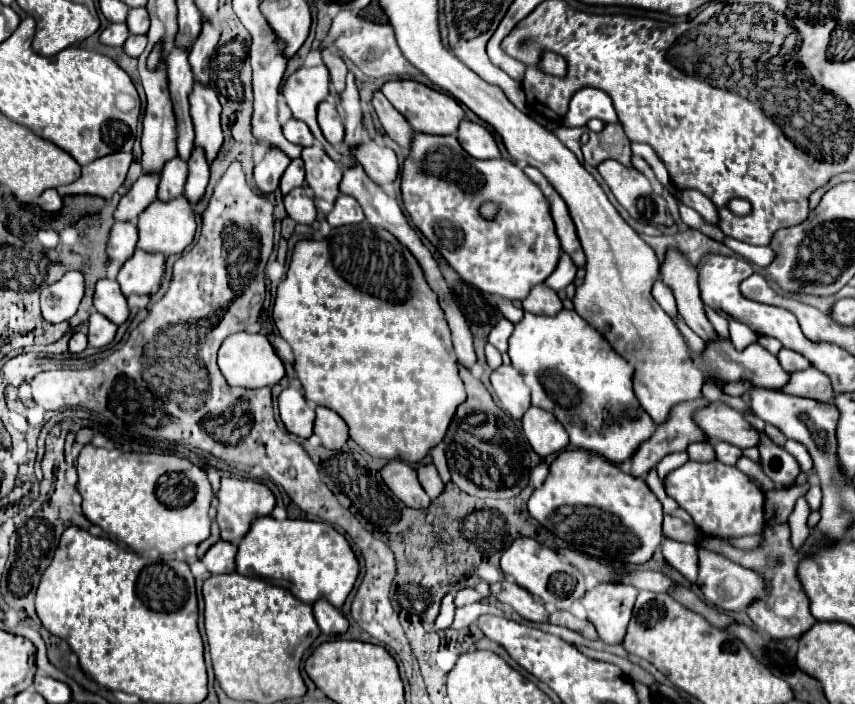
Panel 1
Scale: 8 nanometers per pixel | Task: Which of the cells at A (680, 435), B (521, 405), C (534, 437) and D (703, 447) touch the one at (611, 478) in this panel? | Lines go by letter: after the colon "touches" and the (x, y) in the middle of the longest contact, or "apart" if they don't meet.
A: touches (635, 475)
B: apart
C: touches (558, 452)
D: apart

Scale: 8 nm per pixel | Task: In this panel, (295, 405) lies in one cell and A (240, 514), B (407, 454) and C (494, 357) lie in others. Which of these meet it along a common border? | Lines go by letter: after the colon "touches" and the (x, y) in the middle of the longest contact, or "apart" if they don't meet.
A: apart
B: touches (307, 400)
C: apart

